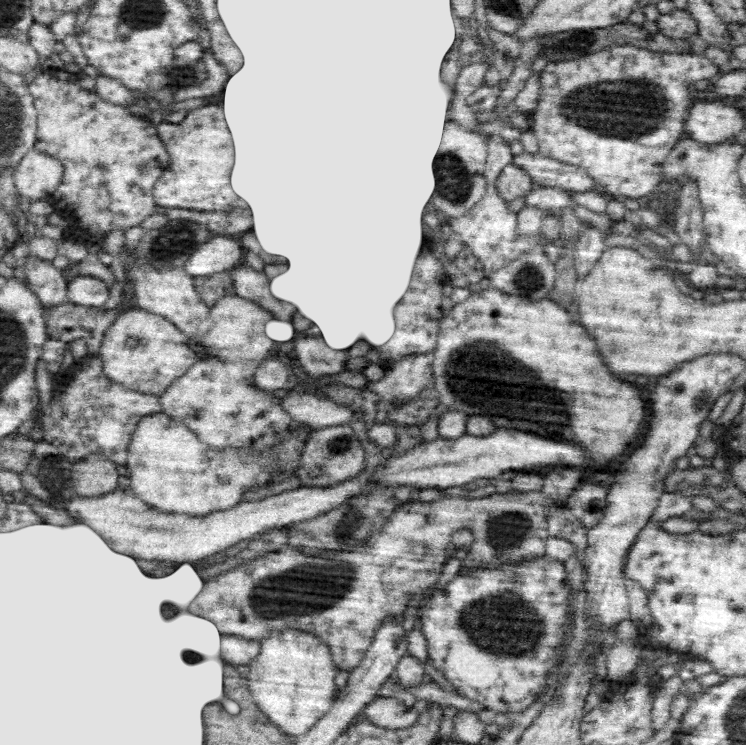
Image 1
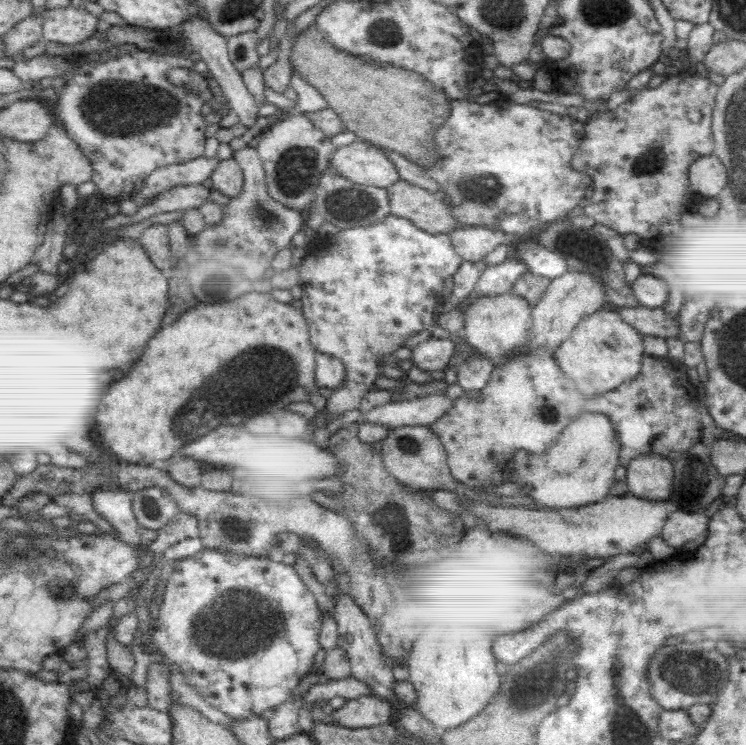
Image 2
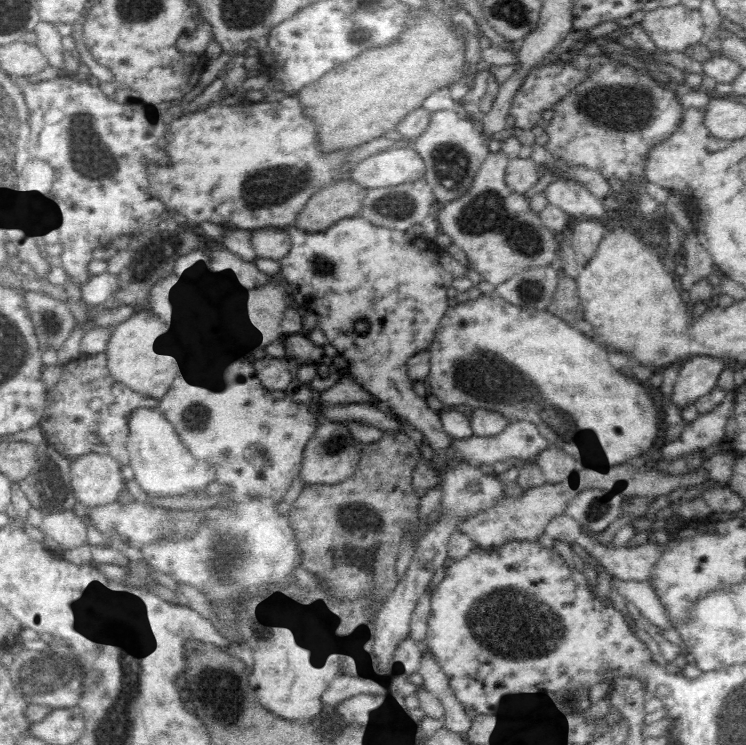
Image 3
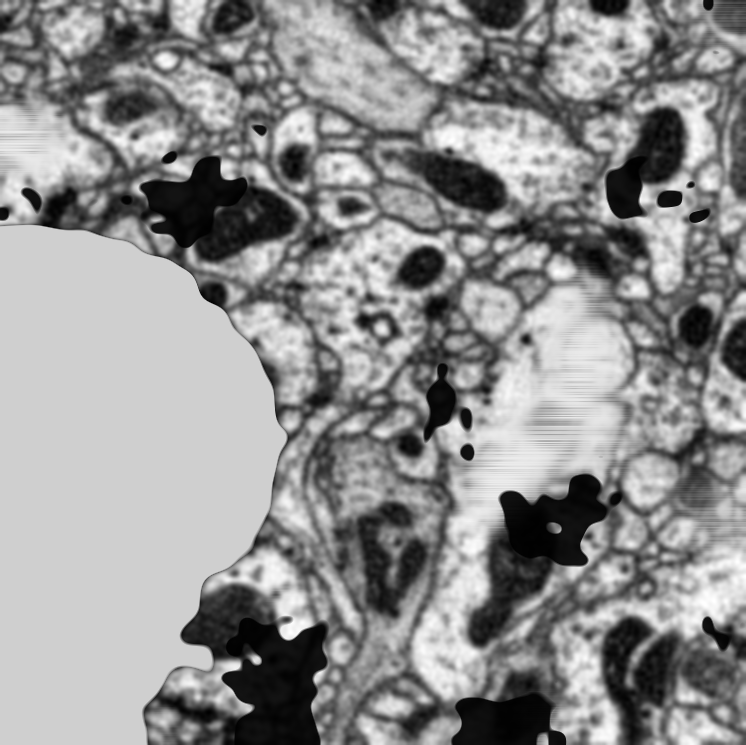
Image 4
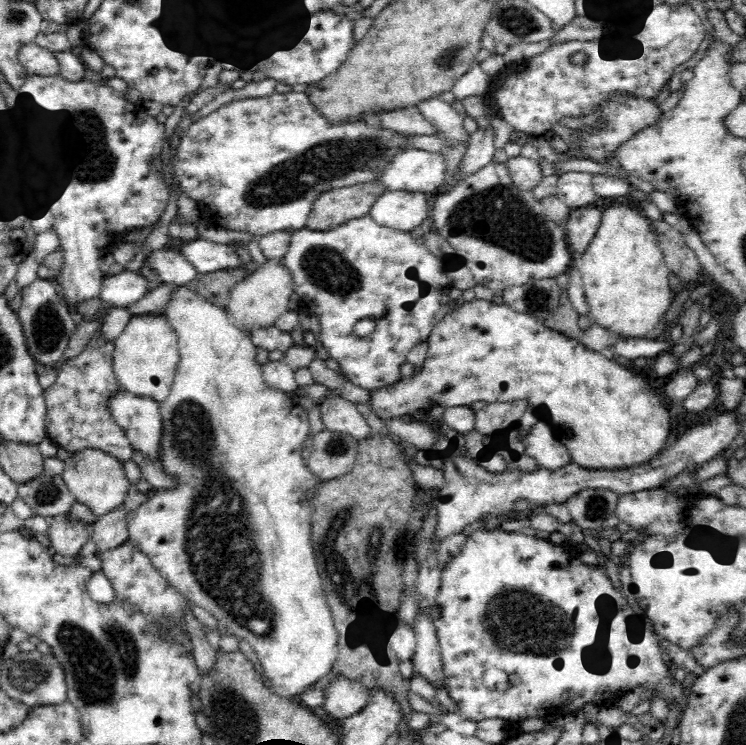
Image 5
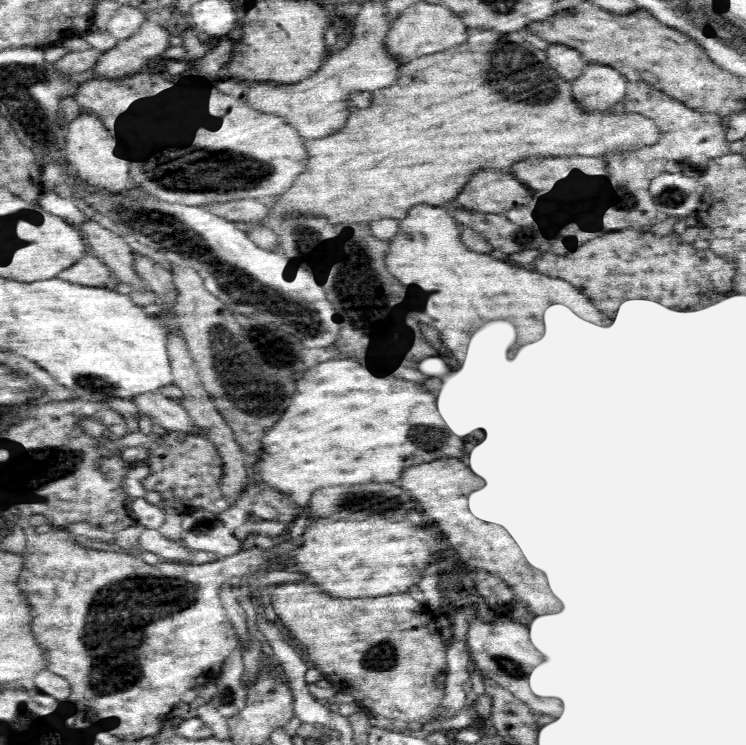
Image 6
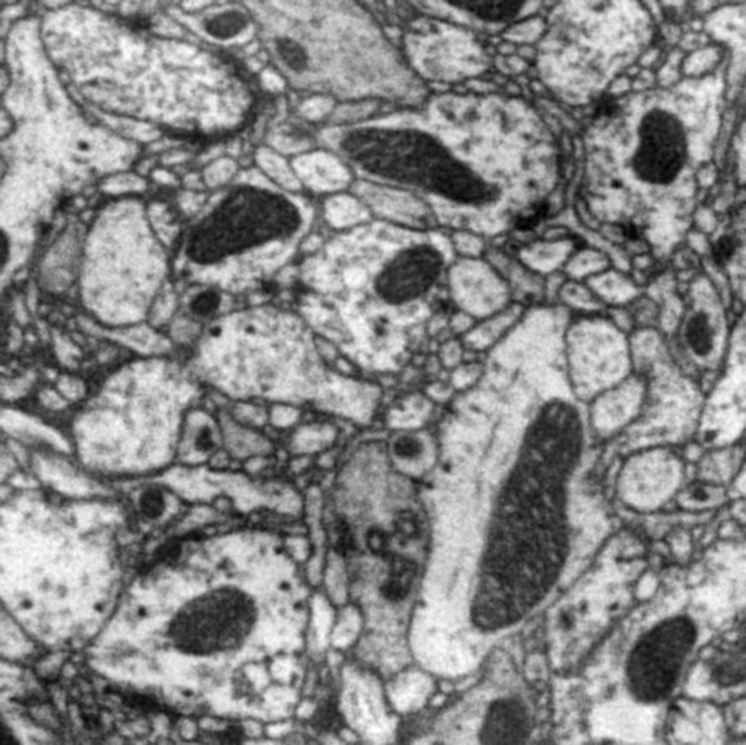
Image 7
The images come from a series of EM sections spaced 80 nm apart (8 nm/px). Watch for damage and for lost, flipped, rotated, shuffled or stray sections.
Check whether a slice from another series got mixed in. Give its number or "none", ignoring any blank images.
6

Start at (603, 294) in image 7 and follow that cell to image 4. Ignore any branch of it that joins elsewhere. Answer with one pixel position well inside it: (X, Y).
(630, 287)

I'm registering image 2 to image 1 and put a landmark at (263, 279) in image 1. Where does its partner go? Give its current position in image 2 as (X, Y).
(482, 279)

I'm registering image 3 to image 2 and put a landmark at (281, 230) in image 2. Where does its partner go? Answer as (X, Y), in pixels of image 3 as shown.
(464, 230)

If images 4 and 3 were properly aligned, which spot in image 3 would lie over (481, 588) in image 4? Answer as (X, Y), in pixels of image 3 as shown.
(264, 588)

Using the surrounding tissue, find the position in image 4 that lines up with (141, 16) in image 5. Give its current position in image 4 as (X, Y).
(604, 16)

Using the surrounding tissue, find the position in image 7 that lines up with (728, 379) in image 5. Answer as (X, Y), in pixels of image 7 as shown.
(17, 379)

